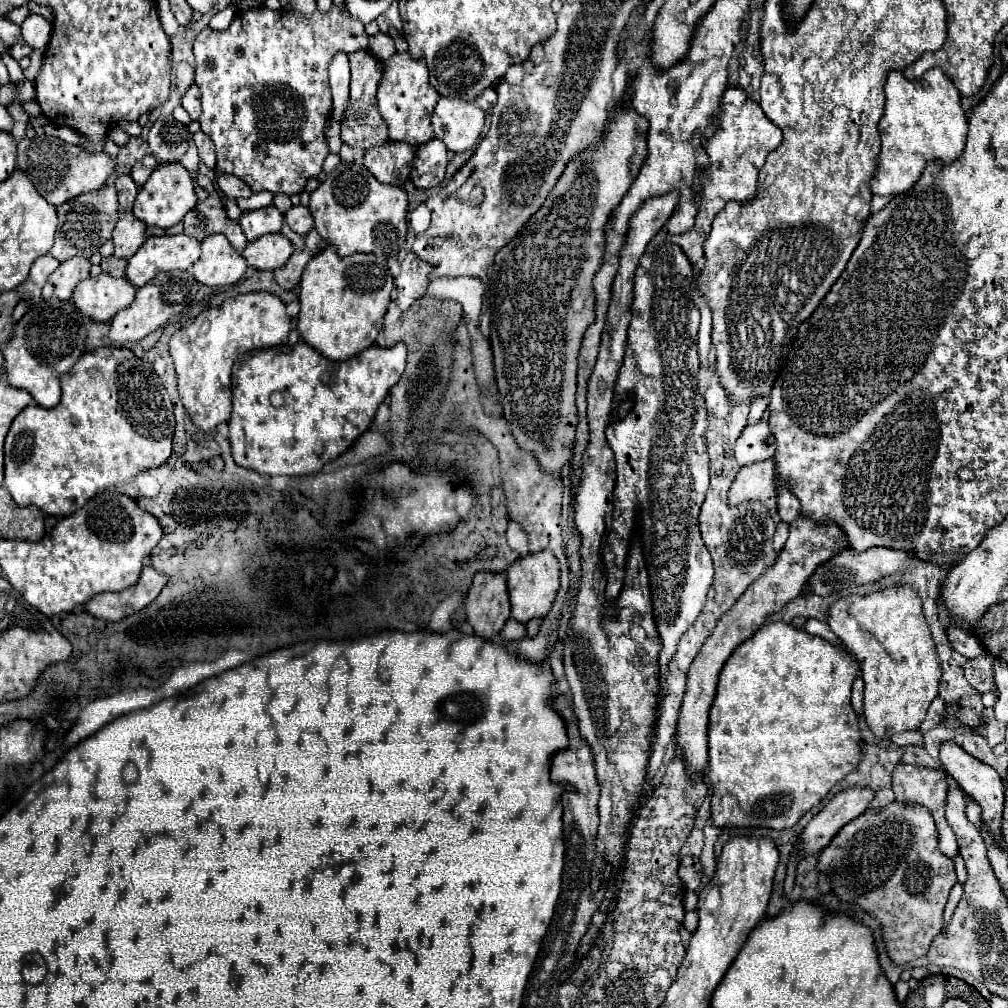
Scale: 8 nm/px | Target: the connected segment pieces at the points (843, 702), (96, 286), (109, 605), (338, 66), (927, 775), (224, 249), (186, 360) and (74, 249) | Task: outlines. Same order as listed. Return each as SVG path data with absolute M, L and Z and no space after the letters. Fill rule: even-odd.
M772 622L762 626L750 640L742 642L740 648L732 652L730 660L724 664L720 672L718 690L710 708L710 722L708 722L708 750L710 750L708 780L712 786L712 822L716 828L724 826L774 828L774 830L792 828L812 806L816 806L832 790L832 786L838 780L842 780L850 770L854 770L854 766L860 760L860 730L856 724L856 712L850 704L850 690L852 690L852 680L858 676L858 672L860 668L848 652L832 646L820 636L810 636L808 632L796 630L794 626L784 622Z
M108 274L90 276L82 280L72 294L74 306L92 318L94 322L108 322L116 312L130 306L136 288L124 278L112 278Z
M144 568L140 574L140 582L134 588L118 594L96 594L84 604L84 610L94 618L120 622L124 616L130 616L148 606L166 582L168 576L158 574L154 568Z
M344 52L336 54L330 62L330 88L332 88L332 116L334 120L342 120L342 114L350 100L350 64Z
M898 764L892 772L892 790L896 796L896 802L912 802L912 804L922 804L926 806L936 822L938 828L938 846L940 850L948 856L948 858L956 858L958 856L958 842L954 838L952 828L948 828L946 822L946 794L948 794L948 784L946 784L946 774L940 770L932 770L932 768L922 768L922 766L914 766L914 764Z
M212 234L202 242L202 256L194 262L194 278L204 286L230 286L246 274L246 260L222 234Z
M268 292L242 294L226 300L220 308L204 310L186 328L170 338L170 356L178 374L178 394L192 422L202 432L214 432L218 424L228 422L232 414L232 366L244 352L286 344L290 318L278 296Z
M102 186L100 190L92 190L86 194L80 194L66 204L58 206L58 230L56 230L56 242L50 248L50 256L54 256L58 262L70 260L74 256L90 258L94 252L100 250L100 246L110 238L116 224L116 190L114 186Z

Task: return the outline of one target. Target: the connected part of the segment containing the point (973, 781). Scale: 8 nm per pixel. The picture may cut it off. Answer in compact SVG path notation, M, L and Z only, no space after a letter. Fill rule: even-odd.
M952 740L940 744L940 762L946 768L946 772L960 784L960 788L968 796L972 796L972 800L976 800L980 804L984 824L994 834L996 844L998 844L998 840L1000 840L1000 822L1002 822L1002 806L1004 806L1004 784L1002 784L1000 774L992 766L988 766L988 764L980 762L978 758L970 756L962 746L958 746Z

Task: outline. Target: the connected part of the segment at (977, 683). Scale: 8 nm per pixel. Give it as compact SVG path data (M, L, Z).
M982 652L978 658L970 658L964 664L964 676L978 692L988 692L992 690L992 686L996 686L992 674L992 662L994 658L988 652Z

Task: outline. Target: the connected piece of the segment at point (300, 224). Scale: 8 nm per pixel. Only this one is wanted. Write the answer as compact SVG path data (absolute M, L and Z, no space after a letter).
M292 206L286 214L284 214L288 226L300 234L300 236L306 236L312 228L314 228L314 218L310 214L310 210L306 206Z

